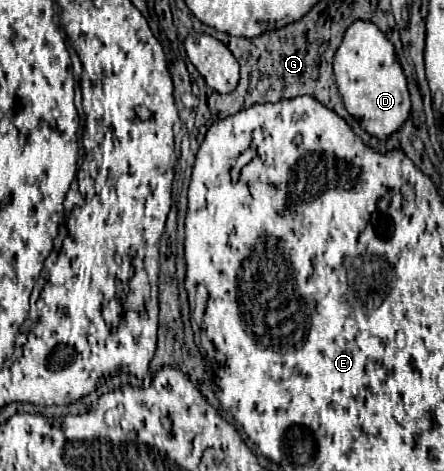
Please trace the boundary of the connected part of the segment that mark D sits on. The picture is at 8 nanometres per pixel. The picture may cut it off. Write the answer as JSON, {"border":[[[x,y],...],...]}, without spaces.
{"border":[[[354,21],[334,57],[334,75],[344,107],[374,137],[386,139],[408,119],[410,95],[406,75],[396,59],[392,41],[370,21]]]}

